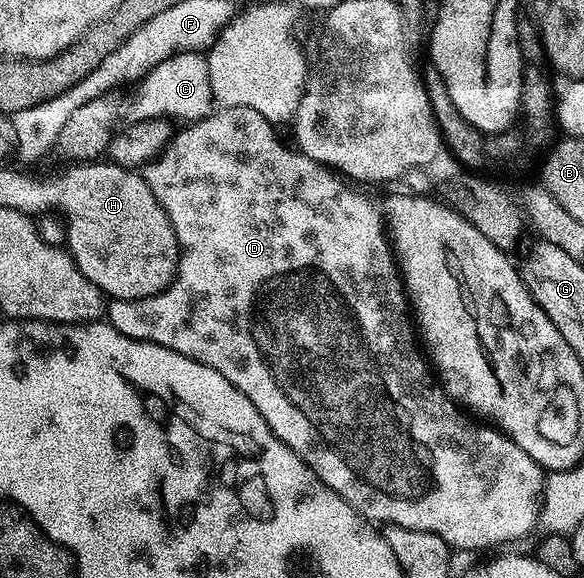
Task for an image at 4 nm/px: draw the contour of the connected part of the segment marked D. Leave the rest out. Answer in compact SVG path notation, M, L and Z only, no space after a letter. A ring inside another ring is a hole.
M251 106L218 107L212 115L186 123L182 128L185 128L182 132L172 133L169 143L143 168L147 186L151 186L151 194L159 198L159 206L163 206L177 235L177 244L181 248L177 274L163 291L154 296L142 300L110 299L107 304L107 323L119 330L119 334L127 334L127 338L167 346L203 366L211 366L211 370L219 370L219 374L223 374L223 378L227 378L227 382L235 387L241 384L238 390L245 388L243 394L249 392L247 398L251 398L252 403L257 400L255 410L259 410L259 414L265 412L264 419L269 416L266 420L269 429L274 434L281 432L279 439L295 450L295 454L299 454L304 464L308 464L328 488L335 490L335 494L339 494L370 522L381 526L398 524L411 530L433 532L453 550L509 544L512 540L523 539L533 527L536 529L546 479L543 469L504 432L488 423L468 420L457 401L439 383L430 361L419 347L419 336L415 331L415 320L411 315L403 277L378 205L376 208L367 197L348 188L353 186L334 175L324 164L307 158L292 147L285 148L284 142L277 137L278 129L267 118L263 118L259 110L251 110Z

